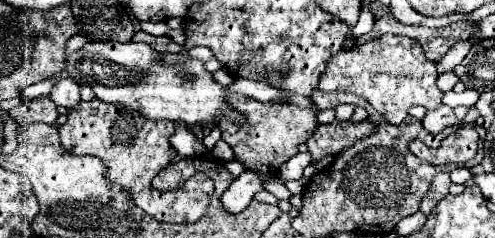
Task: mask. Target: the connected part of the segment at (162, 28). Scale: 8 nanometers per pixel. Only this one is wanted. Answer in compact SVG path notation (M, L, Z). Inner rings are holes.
M145 21L140 22L141 31L145 31L146 33L155 36L166 35L169 29L170 27L166 22L159 22L159 23L145 22Z

